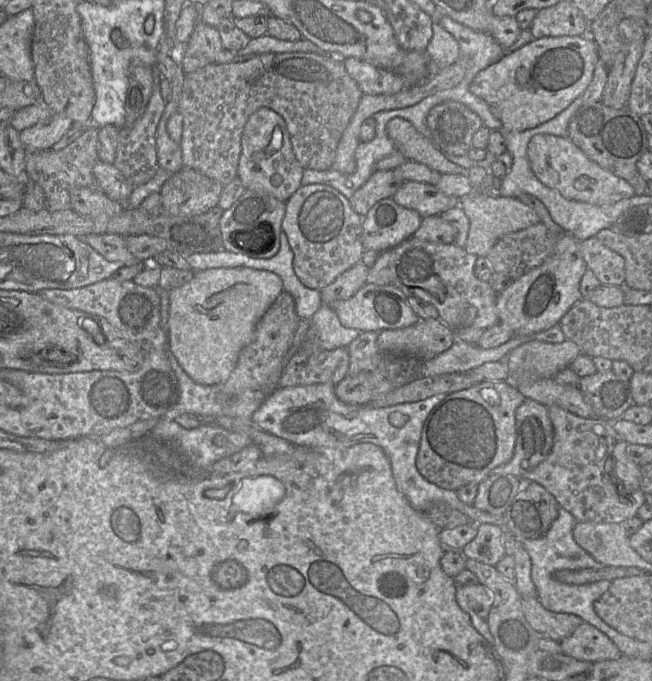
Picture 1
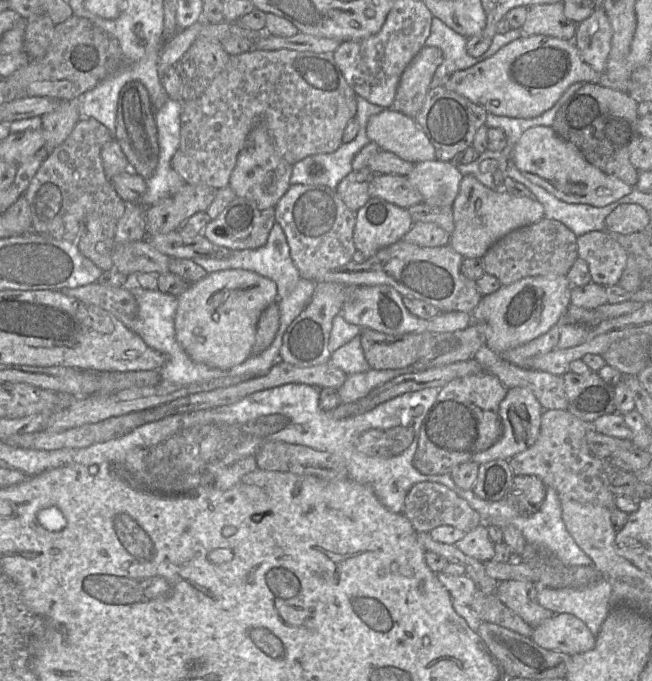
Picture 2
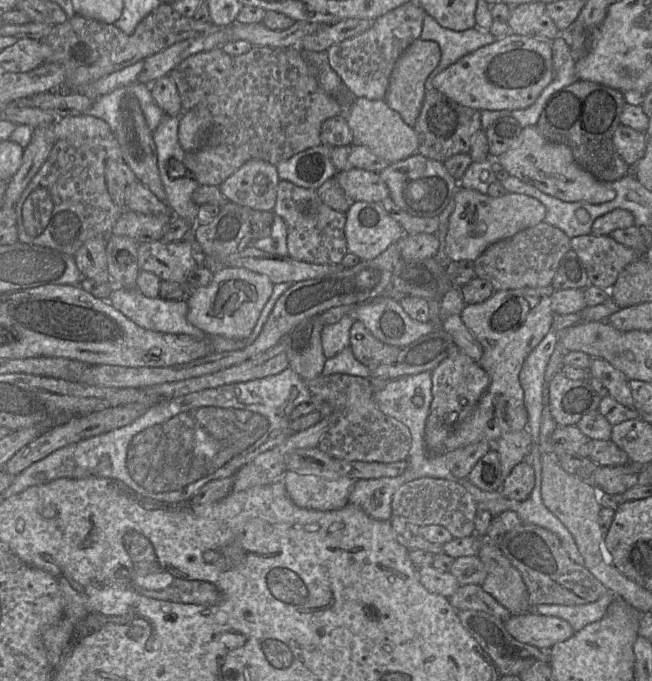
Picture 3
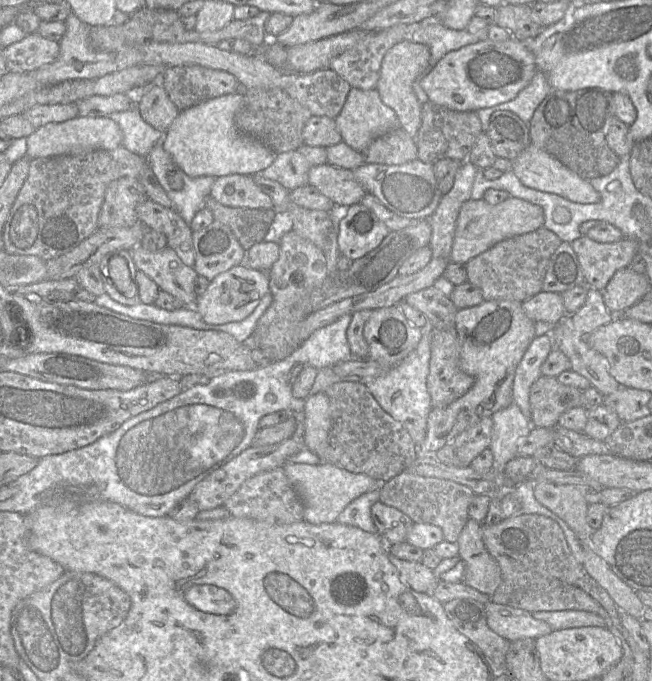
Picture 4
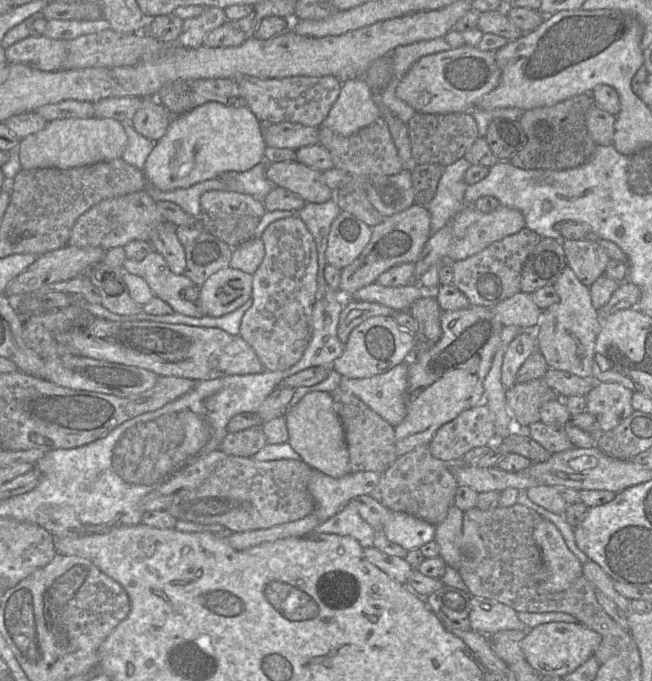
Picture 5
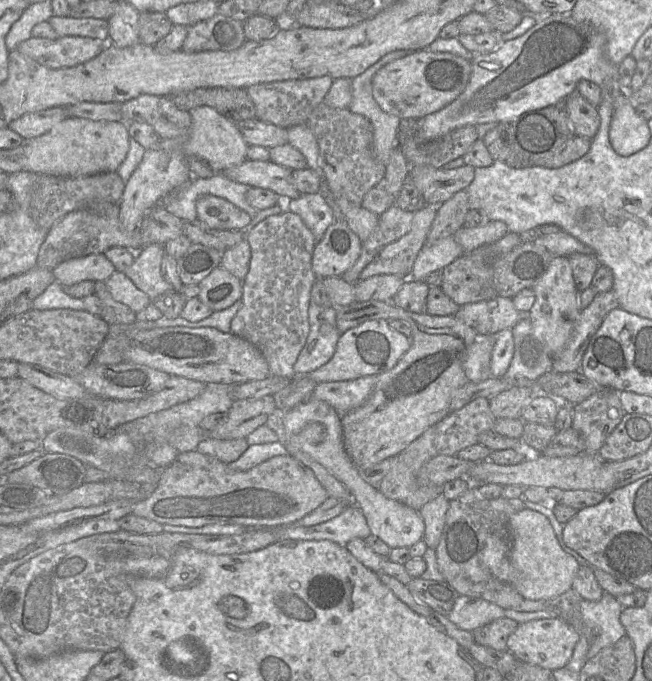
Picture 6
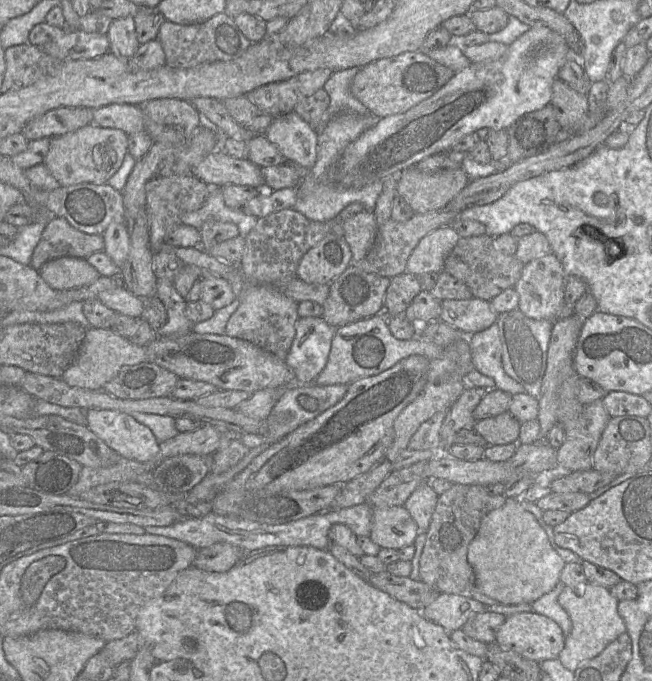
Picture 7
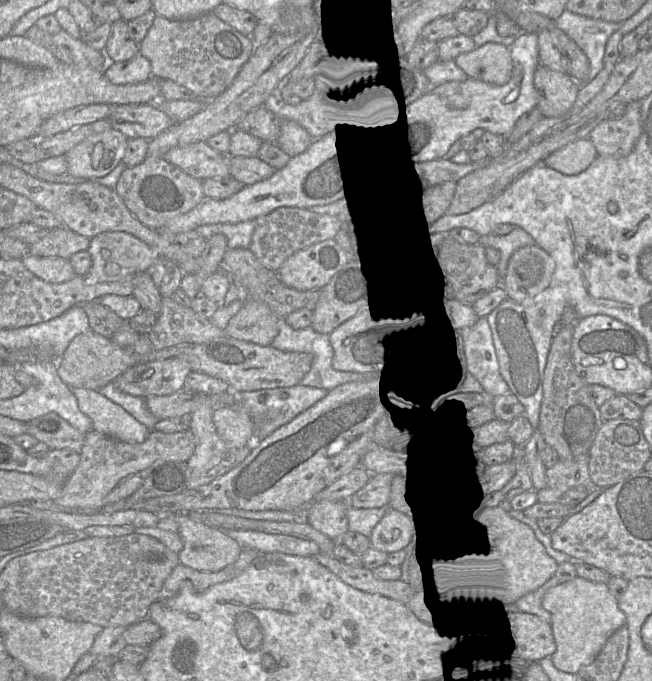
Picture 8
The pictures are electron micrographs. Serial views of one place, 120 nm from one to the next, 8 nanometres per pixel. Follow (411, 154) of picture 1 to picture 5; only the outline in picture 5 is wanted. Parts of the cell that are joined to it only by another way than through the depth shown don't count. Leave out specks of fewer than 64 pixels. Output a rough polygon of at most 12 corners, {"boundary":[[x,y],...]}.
{"boundary":[[364,78],[342,82],[323,126],[351,136],[381,118]]}

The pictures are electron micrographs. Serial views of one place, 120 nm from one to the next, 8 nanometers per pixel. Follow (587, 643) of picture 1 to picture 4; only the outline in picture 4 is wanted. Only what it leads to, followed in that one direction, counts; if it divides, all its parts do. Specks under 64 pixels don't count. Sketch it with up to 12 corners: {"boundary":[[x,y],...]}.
{"boundary":[[488,602],[488,626],[515,641],[553,631],[529,611]]}

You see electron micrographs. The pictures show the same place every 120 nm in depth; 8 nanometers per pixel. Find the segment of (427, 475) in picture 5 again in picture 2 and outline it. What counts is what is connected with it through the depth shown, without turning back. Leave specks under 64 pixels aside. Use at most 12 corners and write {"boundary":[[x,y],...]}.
{"boundary":[[419,482],[403,514],[417,532],[482,524],[467,500],[444,484]]}

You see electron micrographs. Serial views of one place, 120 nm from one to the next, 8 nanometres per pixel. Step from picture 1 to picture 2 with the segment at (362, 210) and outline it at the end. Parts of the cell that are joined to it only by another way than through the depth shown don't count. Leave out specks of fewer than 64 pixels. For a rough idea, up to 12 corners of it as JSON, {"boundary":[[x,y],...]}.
{"boundary":[[370,170],[352,171],[335,191],[351,211],[371,198]]}

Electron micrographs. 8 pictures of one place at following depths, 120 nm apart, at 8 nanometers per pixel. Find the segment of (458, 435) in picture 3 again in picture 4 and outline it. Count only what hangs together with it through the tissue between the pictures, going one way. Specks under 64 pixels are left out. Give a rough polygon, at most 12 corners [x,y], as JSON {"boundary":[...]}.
{"boundary":[[522,302],[458,309],[459,367],[474,385],[432,408],[419,453],[435,453],[513,400],[535,338]]}

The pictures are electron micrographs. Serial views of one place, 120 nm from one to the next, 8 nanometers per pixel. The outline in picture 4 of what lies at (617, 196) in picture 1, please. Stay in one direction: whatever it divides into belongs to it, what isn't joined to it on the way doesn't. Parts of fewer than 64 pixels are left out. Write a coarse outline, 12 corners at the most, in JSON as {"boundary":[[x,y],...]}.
{"boundary":[[531,144],[512,160],[526,187],[601,201],[589,180]]}

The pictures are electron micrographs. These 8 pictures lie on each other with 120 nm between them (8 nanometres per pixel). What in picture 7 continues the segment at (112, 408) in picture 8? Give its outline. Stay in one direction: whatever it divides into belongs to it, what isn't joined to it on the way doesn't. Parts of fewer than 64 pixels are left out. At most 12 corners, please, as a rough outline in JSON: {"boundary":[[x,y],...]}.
{"boundary":[[84,411],[87,426],[121,456],[150,462],[151,429],[129,413]]}

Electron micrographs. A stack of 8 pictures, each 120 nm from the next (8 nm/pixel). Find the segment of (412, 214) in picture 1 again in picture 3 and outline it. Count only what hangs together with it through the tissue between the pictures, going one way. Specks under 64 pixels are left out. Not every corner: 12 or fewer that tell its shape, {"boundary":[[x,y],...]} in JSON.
{"boundary":[[381,202],[345,214],[348,253],[376,258],[406,235]]}

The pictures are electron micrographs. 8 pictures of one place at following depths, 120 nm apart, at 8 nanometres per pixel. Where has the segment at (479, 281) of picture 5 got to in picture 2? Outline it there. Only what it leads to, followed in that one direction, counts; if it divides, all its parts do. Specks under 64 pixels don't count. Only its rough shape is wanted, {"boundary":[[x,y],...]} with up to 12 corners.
{"boundary":[[543,217],[498,240],[482,259],[505,286],[566,275],[577,236]]}

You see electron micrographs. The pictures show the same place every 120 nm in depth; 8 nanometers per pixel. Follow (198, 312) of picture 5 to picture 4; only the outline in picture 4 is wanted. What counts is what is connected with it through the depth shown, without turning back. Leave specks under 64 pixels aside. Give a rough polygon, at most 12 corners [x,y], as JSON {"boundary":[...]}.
{"boundary":[[139,245],[137,270],[184,307],[195,307],[198,274],[173,249]]}

